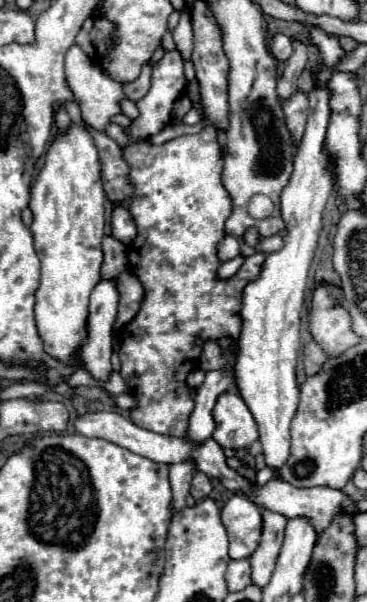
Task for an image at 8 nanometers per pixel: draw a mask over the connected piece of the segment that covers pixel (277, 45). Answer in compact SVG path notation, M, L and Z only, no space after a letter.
M276 34L276 36L272 38L272 42L270 42L270 50L272 50L272 54L274 54L278 60L286 62L286 60L292 56L292 52L294 52L292 40L286 38L284 34Z

